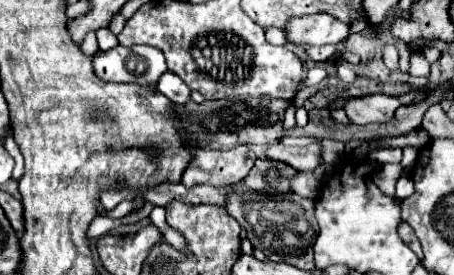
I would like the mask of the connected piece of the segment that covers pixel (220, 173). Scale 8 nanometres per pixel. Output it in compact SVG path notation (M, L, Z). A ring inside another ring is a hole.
M236 146L230 150L210 150L202 148L194 154L194 162L186 166L186 174L182 174L182 182L186 186L208 184L208 176L212 176L216 188L236 184L244 180L254 166L256 156L248 146Z

